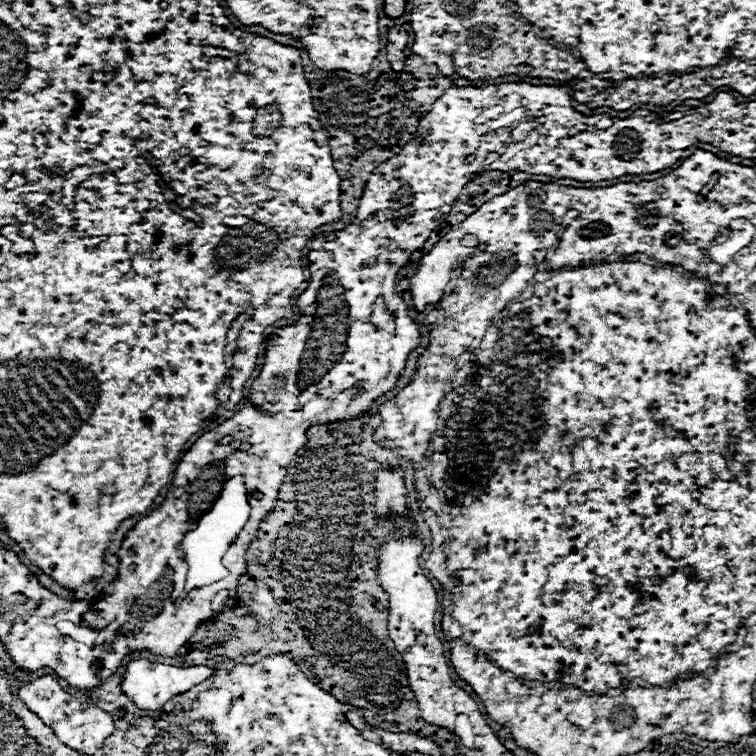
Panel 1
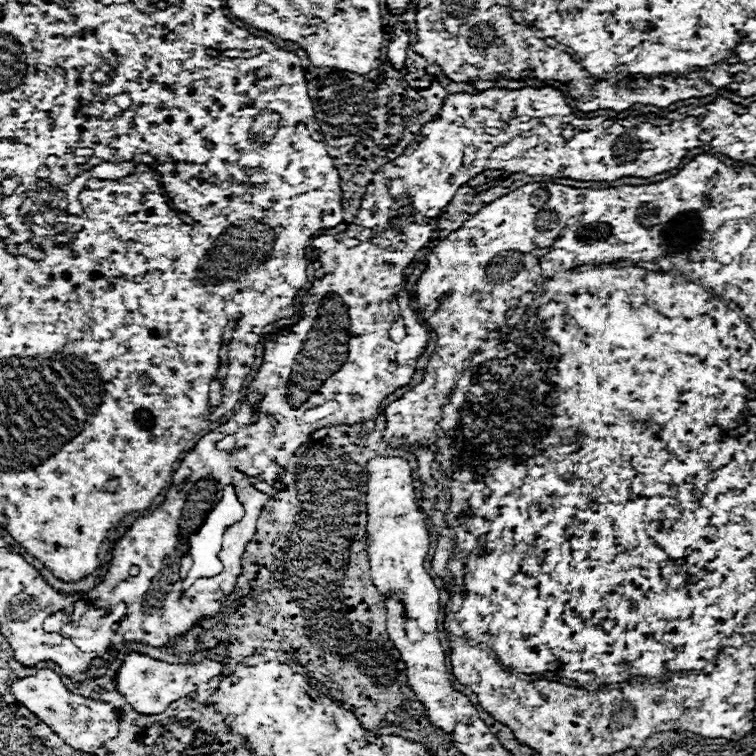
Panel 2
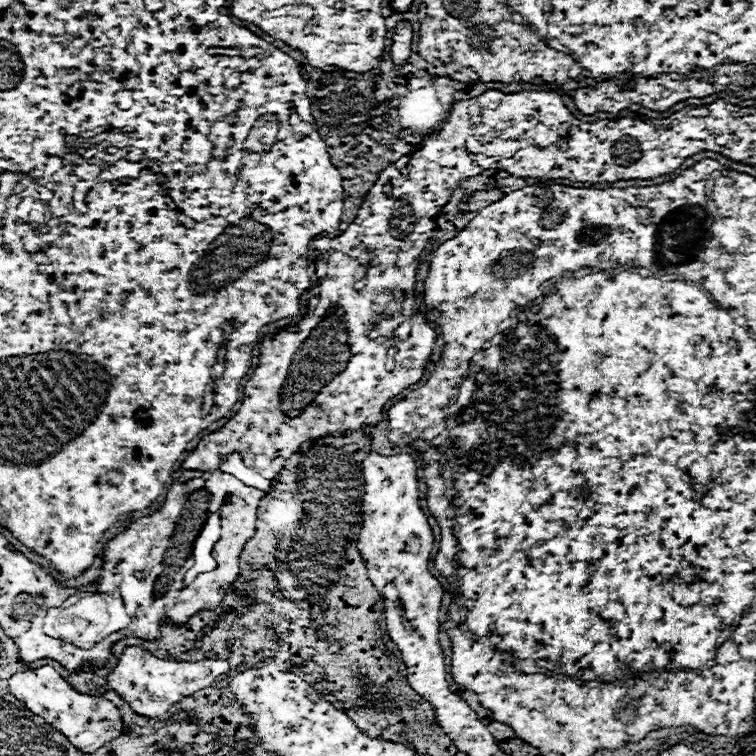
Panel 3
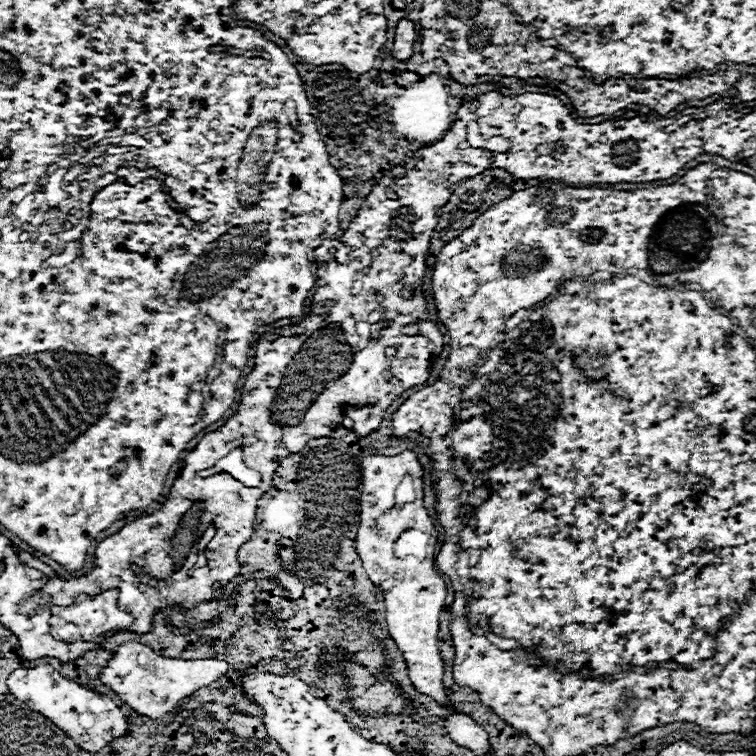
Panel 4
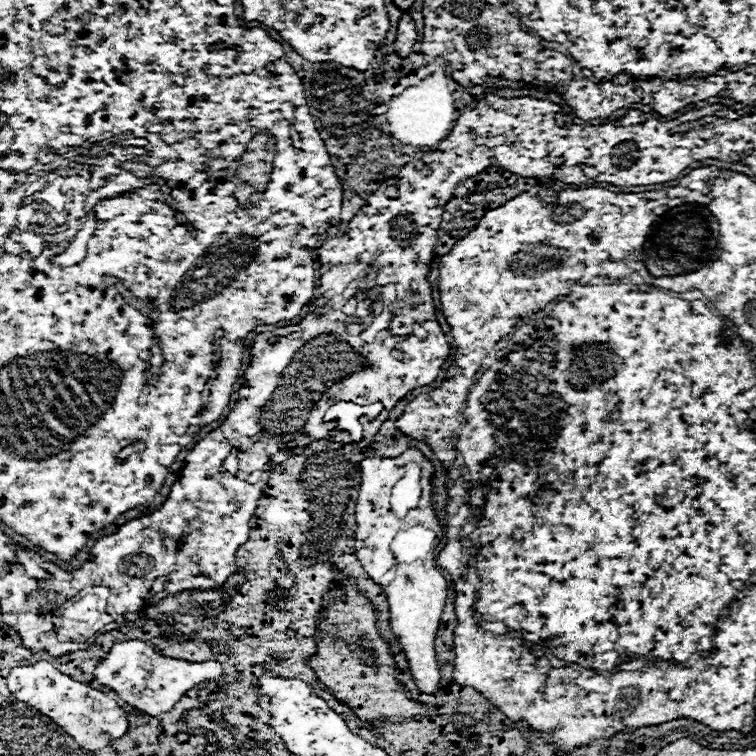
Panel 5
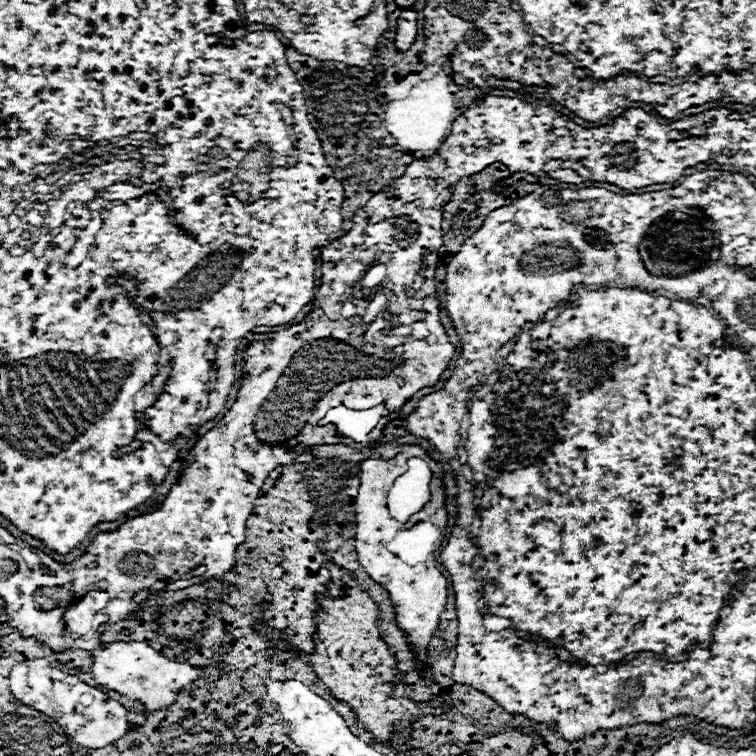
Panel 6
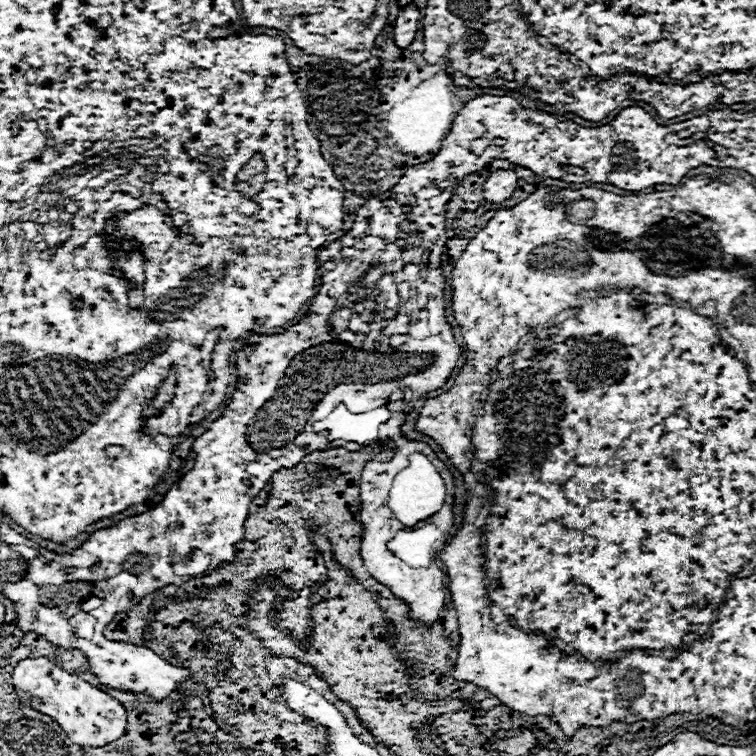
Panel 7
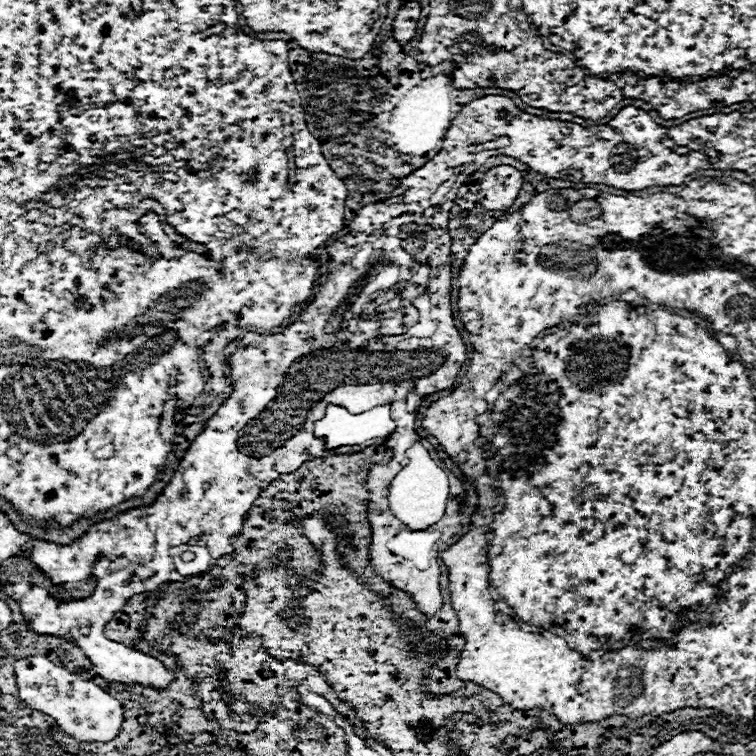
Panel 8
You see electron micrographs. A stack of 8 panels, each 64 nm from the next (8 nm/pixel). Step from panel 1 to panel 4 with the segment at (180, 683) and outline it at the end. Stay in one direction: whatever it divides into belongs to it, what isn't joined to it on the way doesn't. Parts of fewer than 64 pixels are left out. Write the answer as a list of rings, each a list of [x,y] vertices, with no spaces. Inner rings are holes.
[[[128,642],[122,644],[106,668],[102,668],[102,684],[116,692],[132,710],[148,718],[160,718],[170,712],[182,698],[192,696],[196,690],[210,686],[222,674],[228,672],[228,662],[206,658],[206,660],[178,660],[154,654],[148,646]]]

